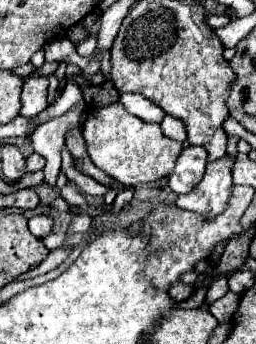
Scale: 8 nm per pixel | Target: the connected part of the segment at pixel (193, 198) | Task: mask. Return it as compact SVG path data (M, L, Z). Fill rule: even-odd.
M226 153L224 159L220 157L216 161L210 161L206 165L200 185L194 187L188 195L180 195L176 199L176 205L180 205L182 209L198 211L204 217L218 215L230 197L234 163L236 163L236 157L230 153Z

